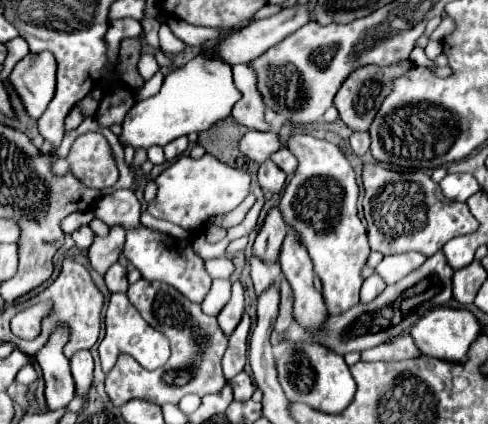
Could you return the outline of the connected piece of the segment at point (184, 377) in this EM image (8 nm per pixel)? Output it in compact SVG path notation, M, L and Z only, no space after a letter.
M137 280L129 286L127 296L131 304L139 310L143 320L153 328L161 328L161 332L169 338L171 356L165 366L157 370L145 370L137 360L121 354L111 372L105 376L105 390L111 402L119 408L129 400L139 398L163 406L167 402L177 404L185 394L205 396L219 392L219 388L223 388L223 384L227 382L219 368L221 356L227 348L227 336L221 332L217 318L205 316L199 304L189 302L175 288L163 282Z

